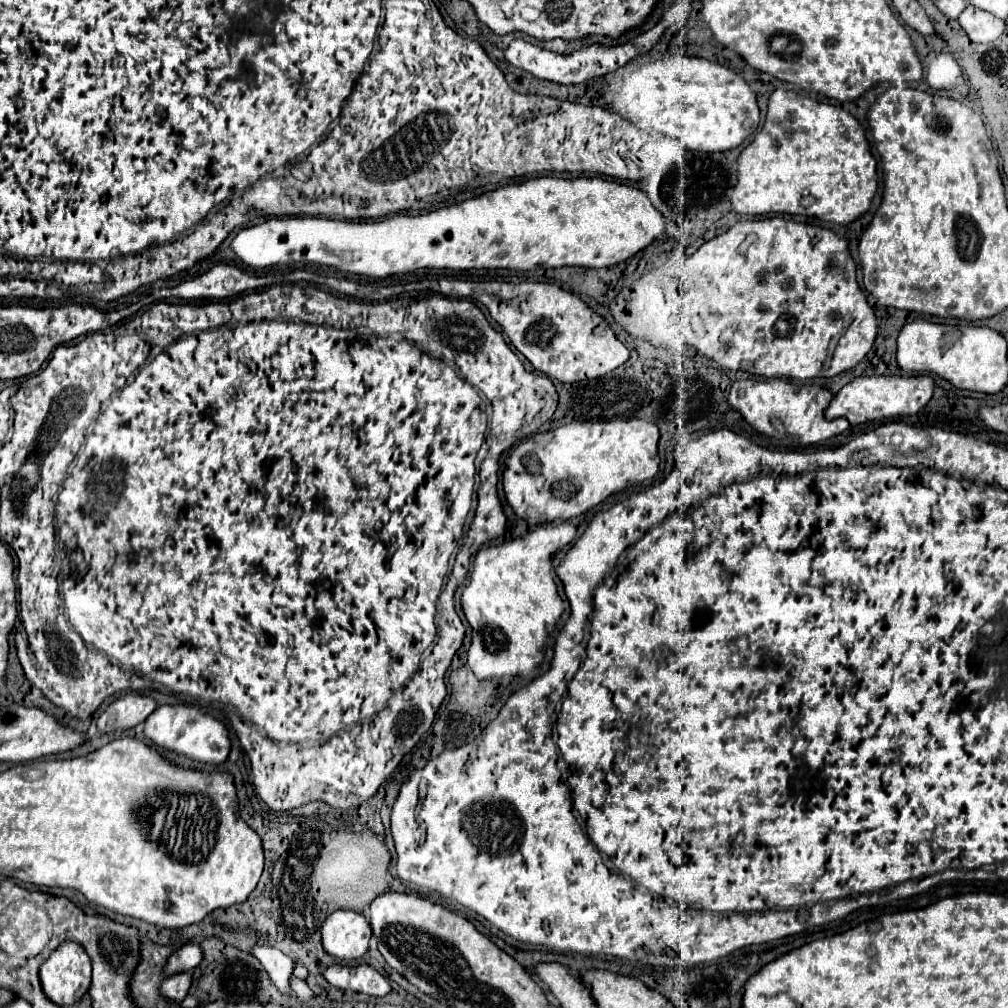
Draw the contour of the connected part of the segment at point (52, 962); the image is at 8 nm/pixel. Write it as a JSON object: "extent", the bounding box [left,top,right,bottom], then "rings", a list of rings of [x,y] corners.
{"extent":[41,941,91,1007],"rings":[[[63,941],[41,965],[45,995],[59,1007],[77,1003],[91,985],[91,959],[75,941]]]}

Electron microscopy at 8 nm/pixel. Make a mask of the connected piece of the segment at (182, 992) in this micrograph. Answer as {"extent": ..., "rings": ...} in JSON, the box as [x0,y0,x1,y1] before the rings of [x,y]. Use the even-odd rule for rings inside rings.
{"extent":[161,973,191,1001],"rings":[[[175,973],[171,977],[165,979],[163,987],[161,987],[161,993],[173,1001],[183,1001],[185,995],[189,993],[189,987],[191,987],[191,973]]]}

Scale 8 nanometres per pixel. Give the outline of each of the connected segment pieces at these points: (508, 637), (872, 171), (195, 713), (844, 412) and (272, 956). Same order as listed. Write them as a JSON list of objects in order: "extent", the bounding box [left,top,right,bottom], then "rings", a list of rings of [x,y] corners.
[{"extent":[461,523,575,679],"rings":[[[547,523],[523,537],[501,543],[497,547],[479,549],[473,561],[469,583],[461,591],[461,609],[471,625],[471,647],[467,649],[467,665],[477,679],[491,677],[515,677],[541,673],[541,665],[549,663],[551,629],[563,613],[563,601],[557,595],[557,585],[553,581],[551,557],[575,537],[575,527],[569,523]]]},{"extent":[733,89,877,225],"rings":[[[777,89],[769,99],[767,121],[755,141],[743,149],[739,157],[739,181],[735,185],[733,209],[745,215],[805,215],[821,221],[849,225],[863,217],[877,193],[877,161],[871,153],[859,121],[841,107],[819,103],[795,91]]]},{"extent":[145,705,229,765],"rings":[[[161,705],[145,719],[145,737],[155,741],[157,747],[177,751],[201,763],[219,765],[229,755],[229,731],[215,717],[199,711],[191,705]]]},{"extent":[825,375,933,425],"rings":[[[927,375],[857,377],[833,397],[831,405],[825,411],[825,417],[827,419],[845,417],[851,425],[859,425],[865,421],[881,421],[885,417],[915,415],[919,409],[923,409],[929,403],[931,395],[933,395],[933,379]]]},{"extent":[249,945,293,995],"rings":[[[253,945],[249,953],[259,959],[259,963],[269,973],[271,981],[277,985],[277,989],[283,991],[285,995],[291,995],[289,977],[293,975],[293,961],[271,945]]]}]

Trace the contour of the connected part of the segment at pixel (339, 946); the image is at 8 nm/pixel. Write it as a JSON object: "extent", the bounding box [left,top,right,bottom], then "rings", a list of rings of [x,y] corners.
{"extent":[321,911,371,961],"rings":[[[335,911],[323,921],[321,935],[323,935],[323,947],[329,955],[353,961],[367,953],[371,925],[361,913]]]}

